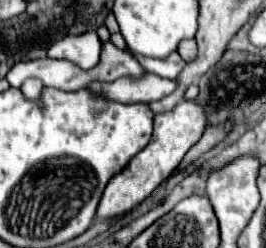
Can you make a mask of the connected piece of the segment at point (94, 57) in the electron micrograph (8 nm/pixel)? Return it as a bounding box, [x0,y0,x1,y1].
[50,33,102,71]

